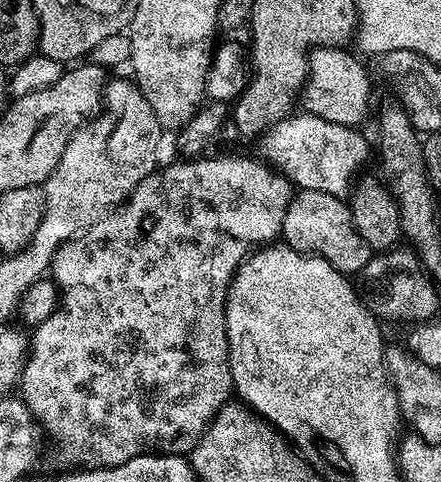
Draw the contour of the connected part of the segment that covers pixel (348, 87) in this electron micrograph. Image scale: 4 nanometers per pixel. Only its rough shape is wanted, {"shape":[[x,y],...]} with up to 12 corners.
{"shape":[[317,48],[300,94],[309,115],[349,128],[371,115],[353,51]]}

